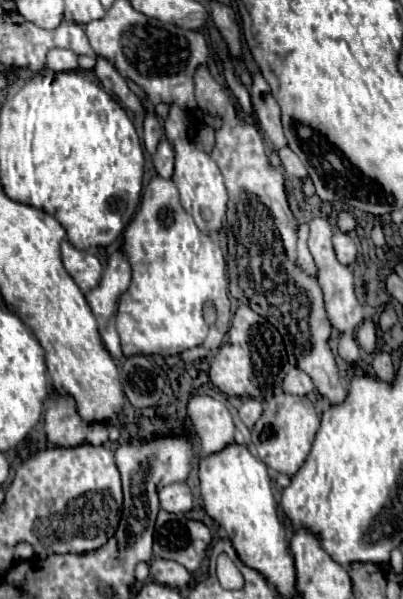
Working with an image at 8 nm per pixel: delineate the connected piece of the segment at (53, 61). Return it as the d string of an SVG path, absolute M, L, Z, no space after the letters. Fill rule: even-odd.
M54 49L48 53L46 67L52 71L76 71L78 69L78 55L68 49Z

